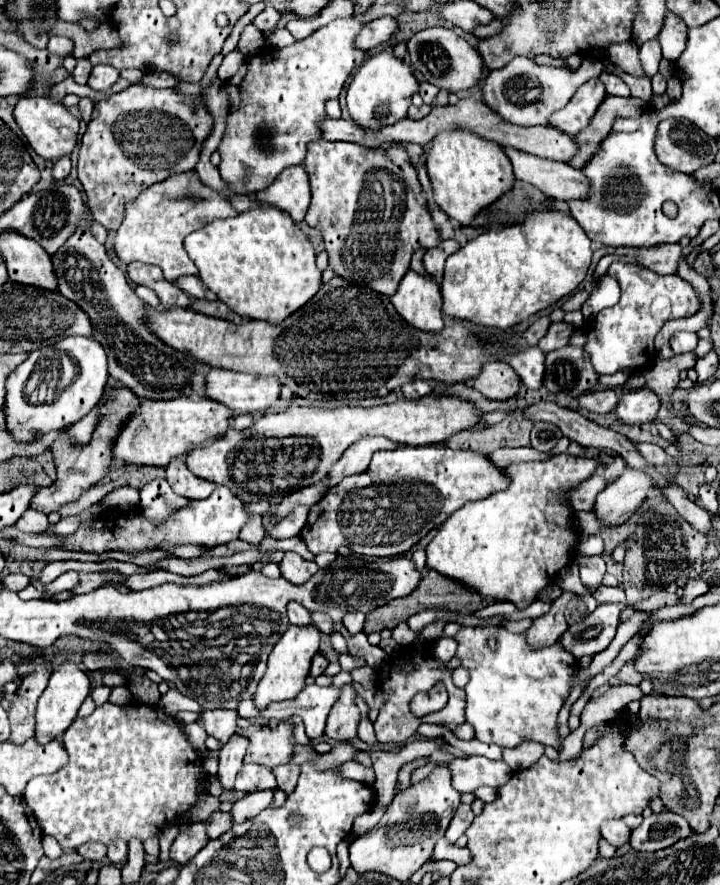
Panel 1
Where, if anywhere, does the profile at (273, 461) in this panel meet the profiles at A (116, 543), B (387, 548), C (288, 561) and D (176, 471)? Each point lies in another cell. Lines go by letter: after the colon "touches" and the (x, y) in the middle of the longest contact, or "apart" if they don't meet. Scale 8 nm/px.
A: touches (232, 492)
B: touches (423, 444)
C: apart
D: touches (196, 475)

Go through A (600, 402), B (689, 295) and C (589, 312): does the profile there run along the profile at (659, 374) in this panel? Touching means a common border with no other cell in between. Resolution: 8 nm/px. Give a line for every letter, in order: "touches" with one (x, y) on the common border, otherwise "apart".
A: apart
B: touches (649, 365)
C: apart

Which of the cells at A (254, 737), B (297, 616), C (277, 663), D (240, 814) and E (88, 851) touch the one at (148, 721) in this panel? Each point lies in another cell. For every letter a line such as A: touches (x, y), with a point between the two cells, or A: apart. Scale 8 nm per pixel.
A: apart
B: apart
C: apart
D: apart
E: touches (92, 841)

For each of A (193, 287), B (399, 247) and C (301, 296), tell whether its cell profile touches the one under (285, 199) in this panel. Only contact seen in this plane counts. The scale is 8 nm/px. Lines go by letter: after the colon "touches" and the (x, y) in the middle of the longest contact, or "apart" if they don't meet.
A: apart
B: touches (309, 189)
C: touches (280, 210)

